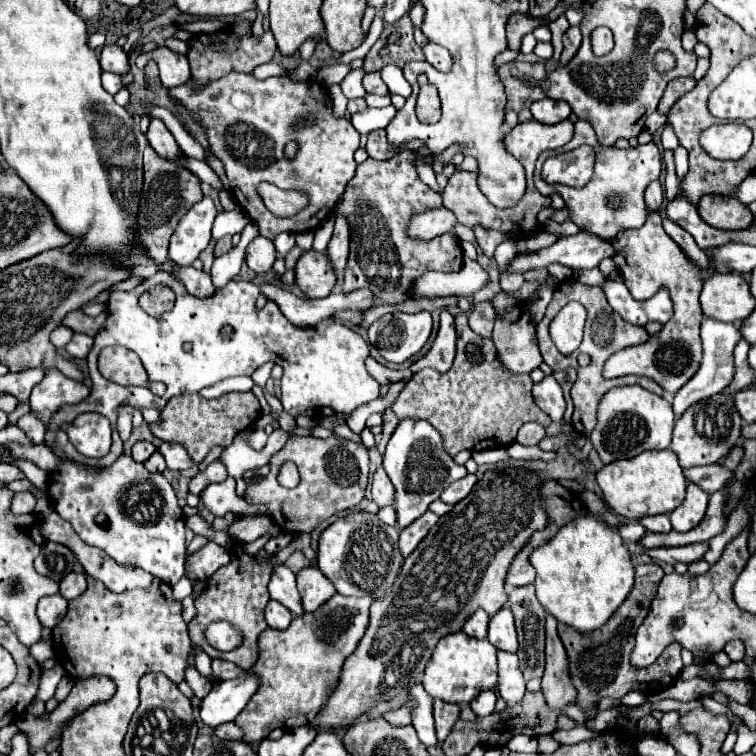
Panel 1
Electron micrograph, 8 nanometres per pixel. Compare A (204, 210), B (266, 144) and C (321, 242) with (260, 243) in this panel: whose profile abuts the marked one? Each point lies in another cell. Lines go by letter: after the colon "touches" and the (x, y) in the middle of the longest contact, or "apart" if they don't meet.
A: apart
B: touches (265, 237)
C: apart

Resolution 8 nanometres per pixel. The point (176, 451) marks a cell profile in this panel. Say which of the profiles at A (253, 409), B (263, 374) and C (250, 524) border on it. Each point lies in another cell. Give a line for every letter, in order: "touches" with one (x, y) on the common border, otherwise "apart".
A: touches (182, 446)
B: apart
C: apart

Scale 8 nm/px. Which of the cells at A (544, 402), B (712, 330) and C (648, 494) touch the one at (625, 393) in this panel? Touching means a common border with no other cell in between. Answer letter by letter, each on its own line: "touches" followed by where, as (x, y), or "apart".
A: apart
B: touches (672, 409)
C: touches (636, 455)

